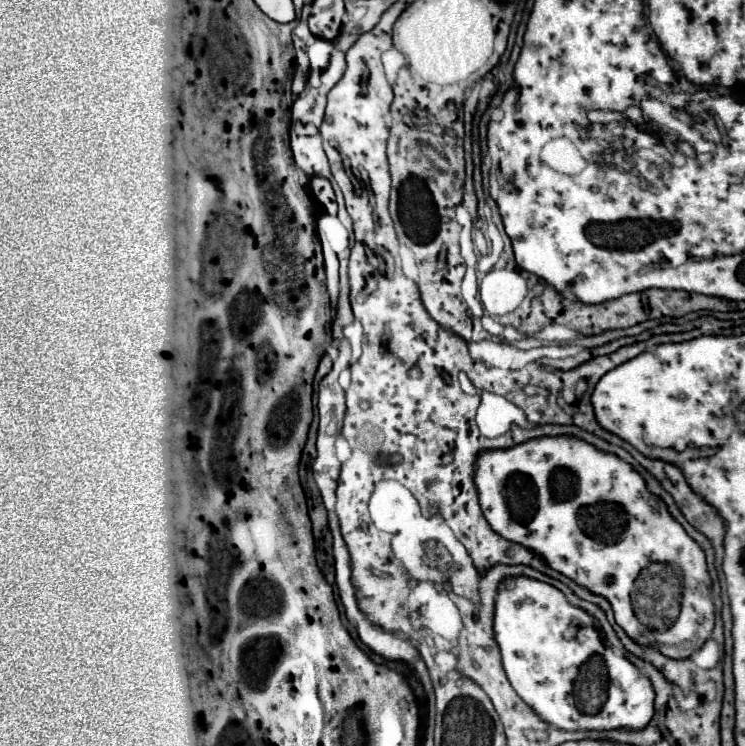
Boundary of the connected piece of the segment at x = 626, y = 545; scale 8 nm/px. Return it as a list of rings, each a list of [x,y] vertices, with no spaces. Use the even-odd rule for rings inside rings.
[[[541,436],[521,442],[507,450],[481,452],[477,458],[475,486],[479,490],[481,510],[497,534],[501,534],[511,542],[535,550],[557,572],[569,576],[579,586],[585,586],[591,592],[605,596],[613,604],[617,624],[629,636],[643,634],[643,624],[649,626],[651,646],[667,654],[669,658],[689,658],[711,636],[715,626],[715,606],[711,598],[711,576],[707,572],[705,552],[685,532],[685,528],[671,516],[667,504],[653,492],[649,492],[645,478],[619,456],[603,452],[593,444],[575,436]],[[659,562],[675,562],[681,566],[683,572],[673,570],[671,564],[659,564]]]

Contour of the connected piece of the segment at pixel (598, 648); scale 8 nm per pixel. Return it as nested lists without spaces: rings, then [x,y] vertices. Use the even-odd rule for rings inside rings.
[[[529,576],[505,578],[495,596],[493,632],[511,686],[545,722],[563,730],[613,730],[645,728],[653,718],[655,692],[651,680],[625,656],[617,656],[605,646],[599,622],[589,612],[569,604],[555,586]]]

